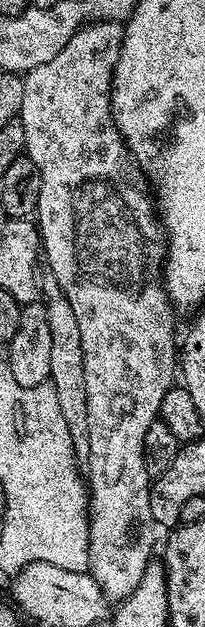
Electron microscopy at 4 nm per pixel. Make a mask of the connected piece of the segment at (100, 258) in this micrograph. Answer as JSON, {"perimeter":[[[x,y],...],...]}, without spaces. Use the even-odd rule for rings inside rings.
{"perimeter":[[[90,22],[75,32],[71,40],[55,56],[55,60],[47,60],[47,64],[39,64],[39,68],[28,71],[23,78],[23,104],[19,121],[25,133],[25,154],[39,168],[39,204],[35,211],[35,225],[41,232],[41,249],[43,260],[49,264],[48,273],[57,281],[59,288],[65,293],[67,304],[75,312],[75,324],[79,324],[79,341],[83,344],[83,380],[87,388],[87,432],[89,433],[89,474],[87,470],[87,513],[89,516],[89,568],[99,588],[110,603],[120,604],[139,588],[139,580],[143,580],[143,572],[154,557],[153,545],[157,542],[159,527],[151,516],[151,475],[145,467],[145,433],[151,424],[158,421],[161,413],[163,396],[175,385],[179,374],[179,346],[173,343],[173,313],[175,307],[169,301],[165,291],[165,255],[167,253],[167,235],[161,225],[158,207],[147,189],[144,170],[138,166],[130,154],[125,137],[113,119],[111,108],[111,92],[113,91],[113,73],[121,47],[123,26],[120,22]]]}

